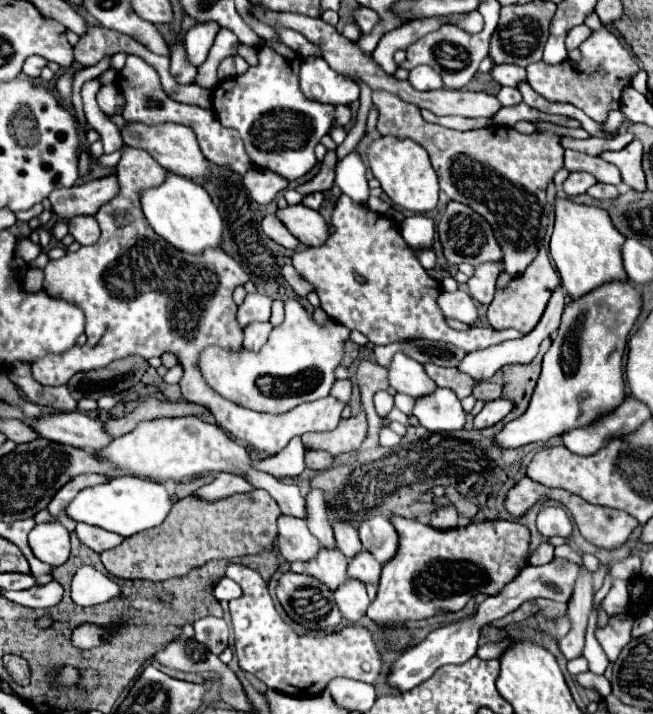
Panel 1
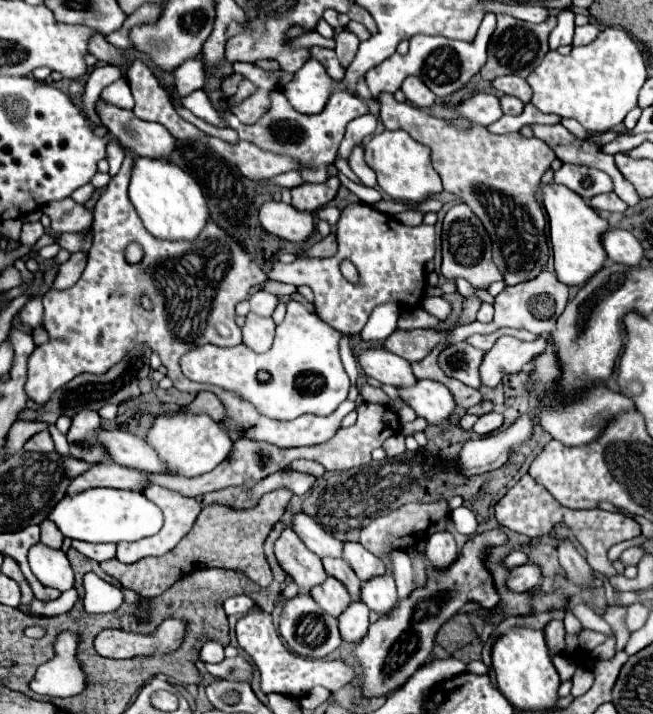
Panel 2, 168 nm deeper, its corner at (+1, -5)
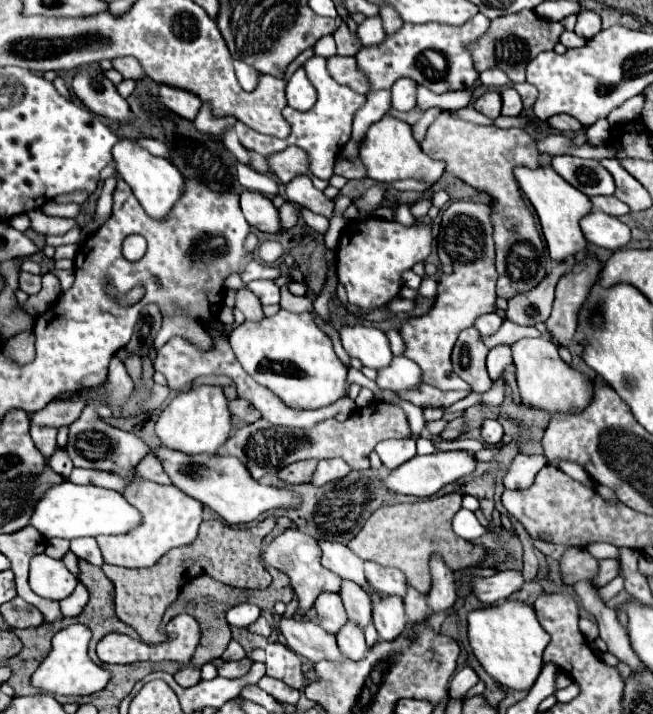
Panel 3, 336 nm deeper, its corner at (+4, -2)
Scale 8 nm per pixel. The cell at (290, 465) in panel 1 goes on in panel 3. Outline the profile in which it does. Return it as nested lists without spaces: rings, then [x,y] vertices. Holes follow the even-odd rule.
[[[322,459],[318,463],[318,469],[314,473],[312,483],[314,485],[326,485],[330,481],[338,481],[342,477],[346,477],[350,473],[350,465],[346,465],[346,461],[342,459]]]

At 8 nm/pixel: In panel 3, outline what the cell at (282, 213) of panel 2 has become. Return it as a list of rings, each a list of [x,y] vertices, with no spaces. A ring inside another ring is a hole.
[[[244,191],[240,195],[240,205],[246,221],[264,231],[264,233],[278,233],[280,229],[280,217],[278,209],[272,205],[272,201],[260,193],[254,191]]]

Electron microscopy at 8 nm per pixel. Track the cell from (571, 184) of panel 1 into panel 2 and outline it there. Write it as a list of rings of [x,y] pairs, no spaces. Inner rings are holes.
[[[563,164],[561,170],[555,172],[555,184],[567,186],[585,200],[613,190],[613,182],[605,172],[573,164]]]

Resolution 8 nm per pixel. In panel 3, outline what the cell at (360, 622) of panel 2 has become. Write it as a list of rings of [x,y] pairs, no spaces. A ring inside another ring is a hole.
[[[348,623],[342,627],[342,631],[336,635],[338,639],[338,647],[344,653],[344,657],[352,659],[352,661],[360,661],[366,655],[366,641],[364,641],[364,631],[354,625]]]

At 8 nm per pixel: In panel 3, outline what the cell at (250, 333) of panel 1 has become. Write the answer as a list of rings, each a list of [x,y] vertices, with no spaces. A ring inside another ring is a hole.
[[[246,287],[236,293],[236,309],[240,309],[244,313],[246,321],[258,321],[258,319],[264,317],[258,297]]]

